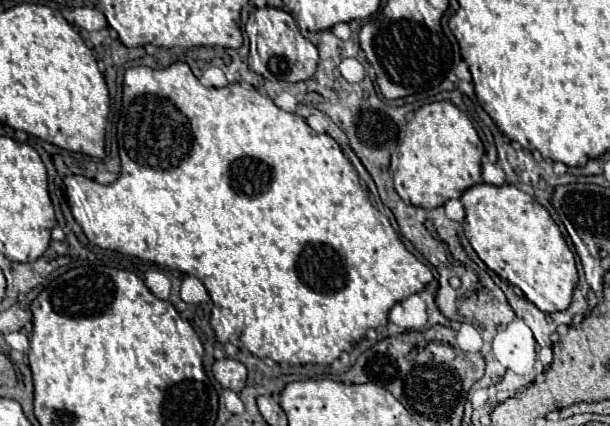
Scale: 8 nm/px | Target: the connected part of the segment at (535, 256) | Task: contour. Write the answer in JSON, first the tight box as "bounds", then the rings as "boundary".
{"bounds":[461,185,577,313],"boundary":[[[475,185],[461,195],[465,207],[465,235],[479,259],[523,291],[545,313],[565,311],[577,287],[575,257],[547,209],[515,185]]]}

